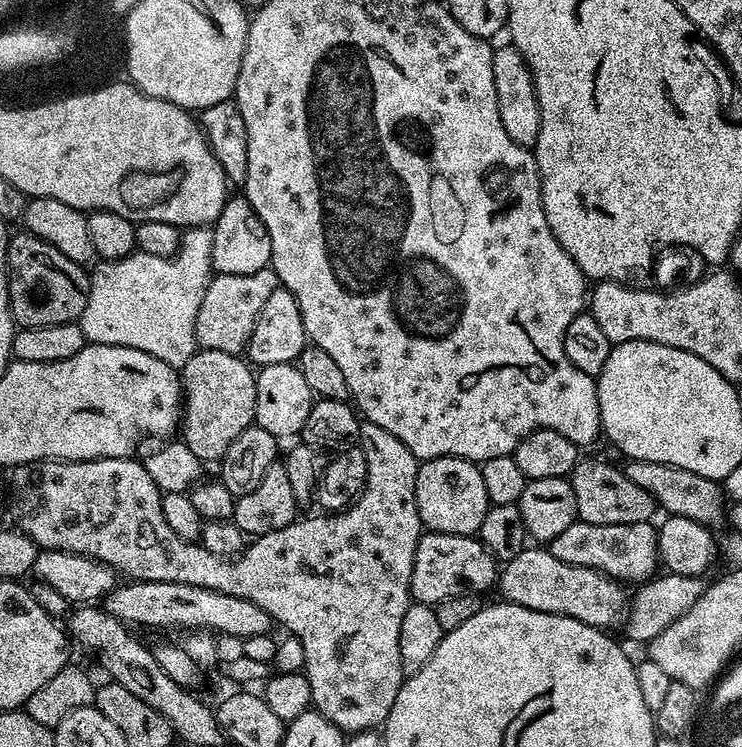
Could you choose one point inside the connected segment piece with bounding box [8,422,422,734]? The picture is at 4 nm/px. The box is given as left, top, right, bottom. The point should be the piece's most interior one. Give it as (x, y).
(341, 584)

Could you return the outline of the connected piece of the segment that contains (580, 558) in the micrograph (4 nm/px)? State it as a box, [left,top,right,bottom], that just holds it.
[550,522,658,582]

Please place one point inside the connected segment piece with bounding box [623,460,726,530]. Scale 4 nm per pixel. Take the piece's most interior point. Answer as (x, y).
(682, 493)

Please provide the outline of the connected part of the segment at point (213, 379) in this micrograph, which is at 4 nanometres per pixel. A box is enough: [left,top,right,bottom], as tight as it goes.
[182,348,256,462]

